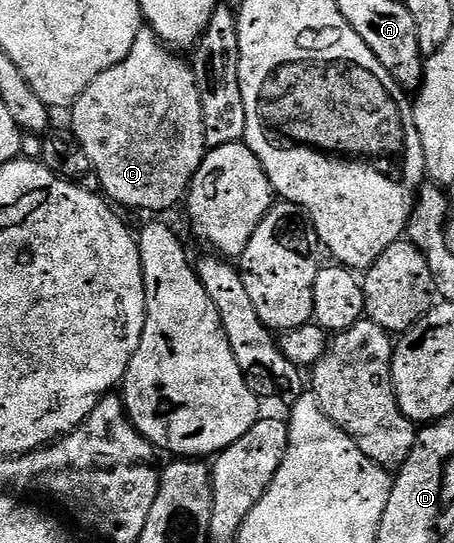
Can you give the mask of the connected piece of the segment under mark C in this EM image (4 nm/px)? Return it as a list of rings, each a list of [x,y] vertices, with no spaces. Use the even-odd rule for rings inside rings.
[[[139,30],[129,56],[121,64],[113,64],[109,72],[101,72],[70,107],[69,129],[89,156],[94,177],[99,177],[98,189],[116,207],[173,209],[186,199],[193,176],[207,155],[195,72],[188,59],[175,54],[152,30]]]

